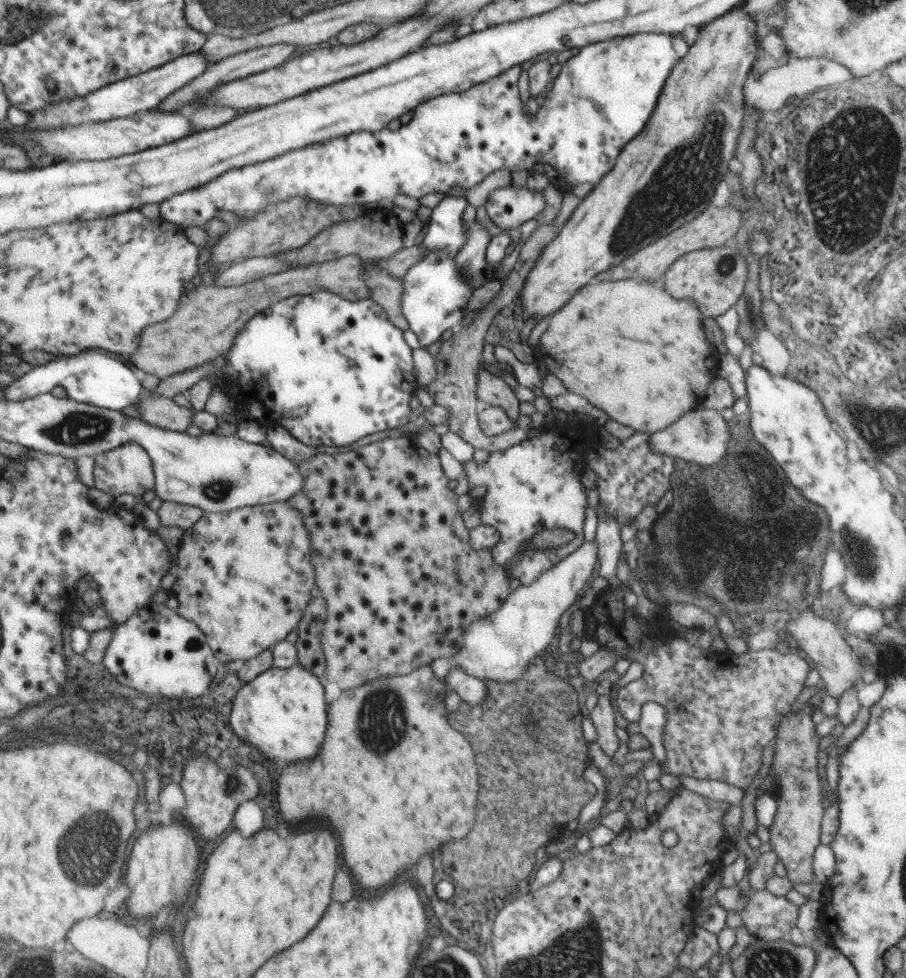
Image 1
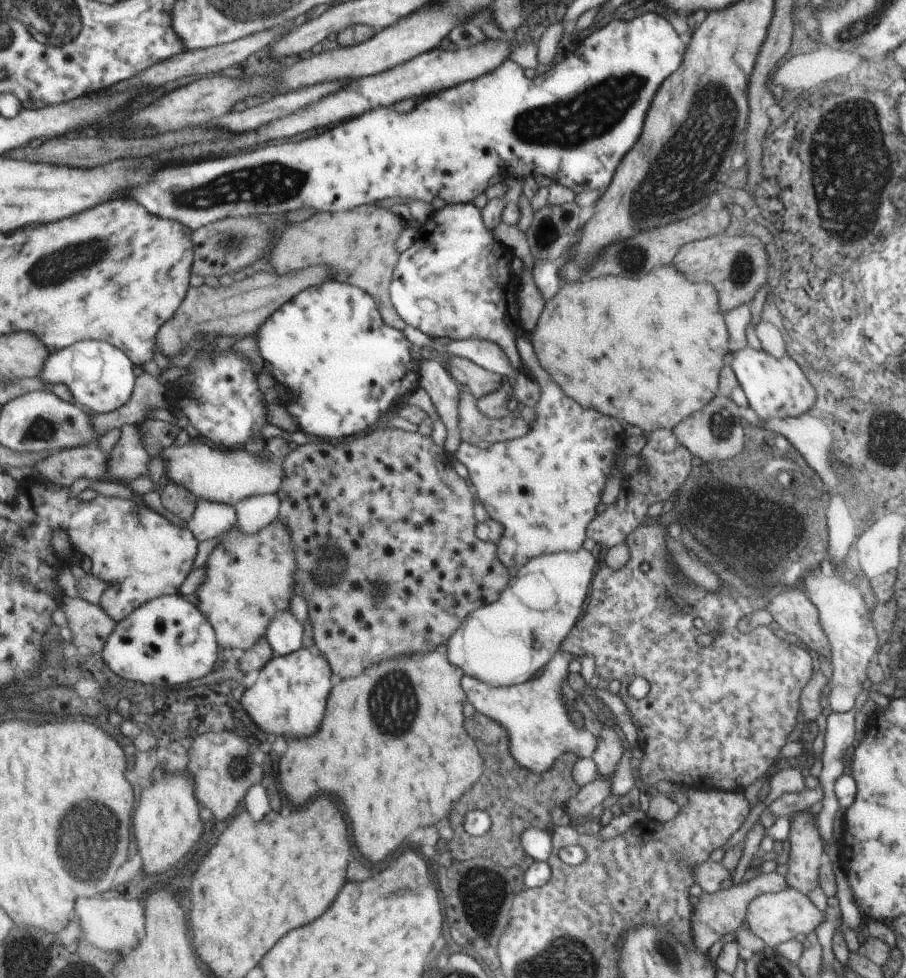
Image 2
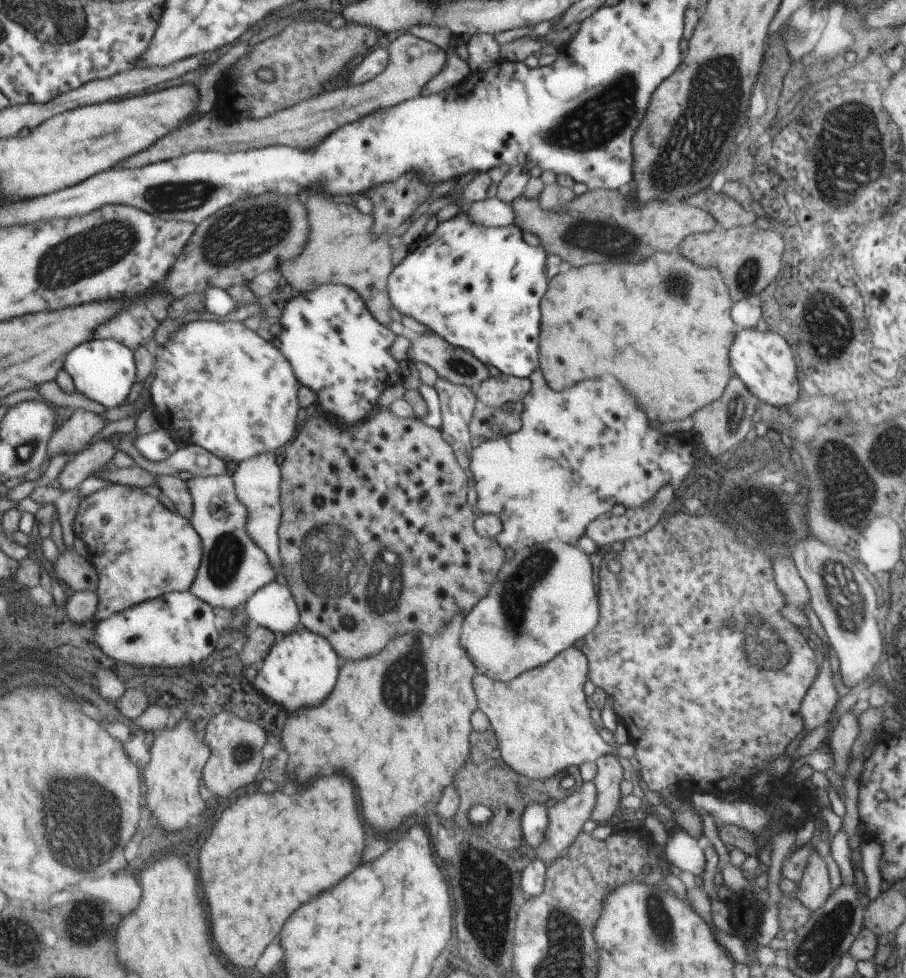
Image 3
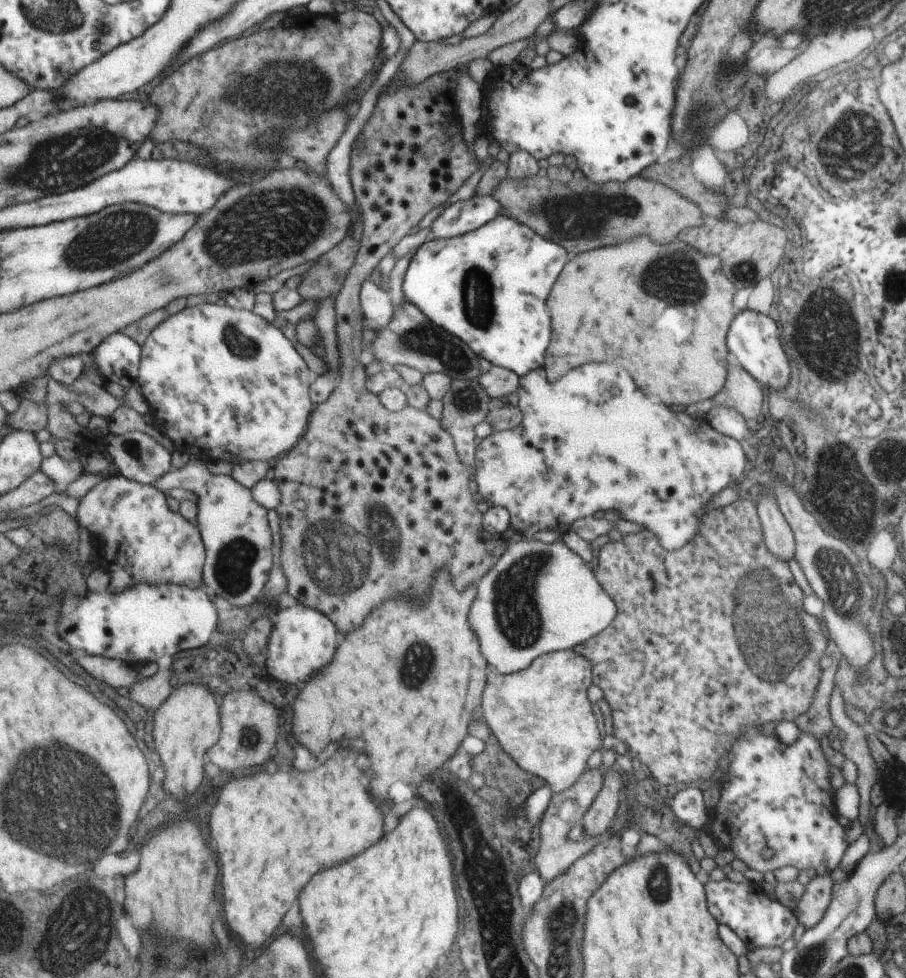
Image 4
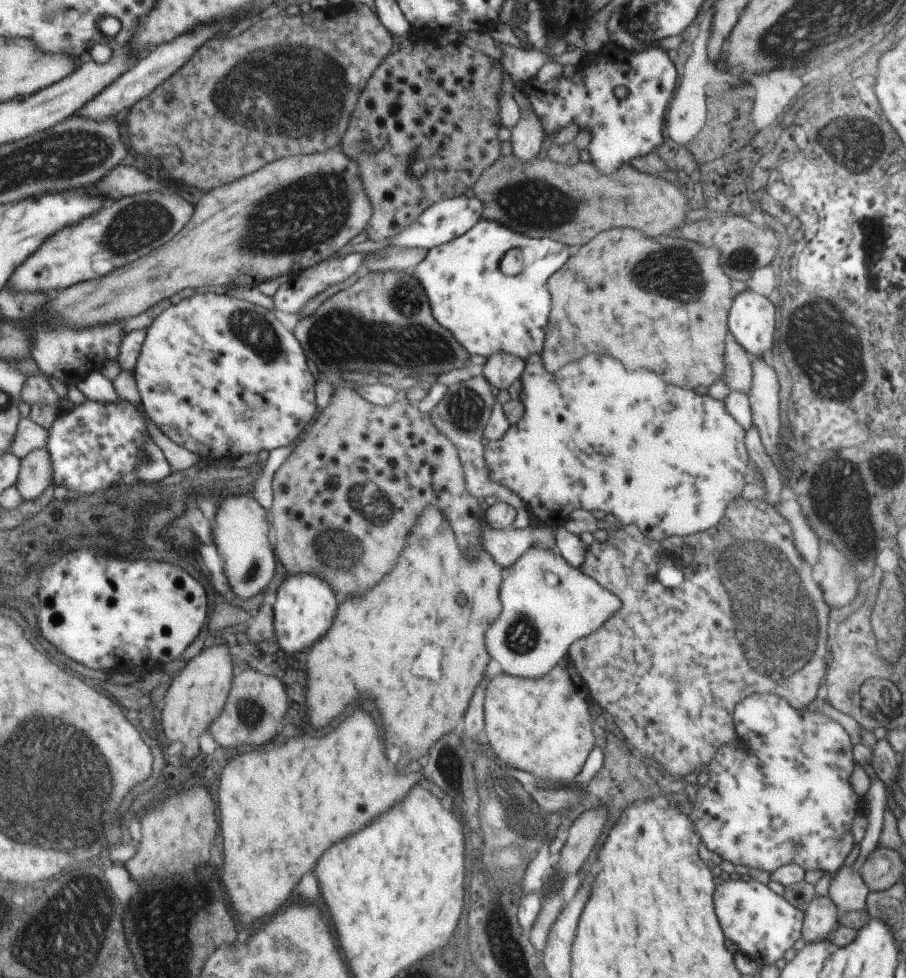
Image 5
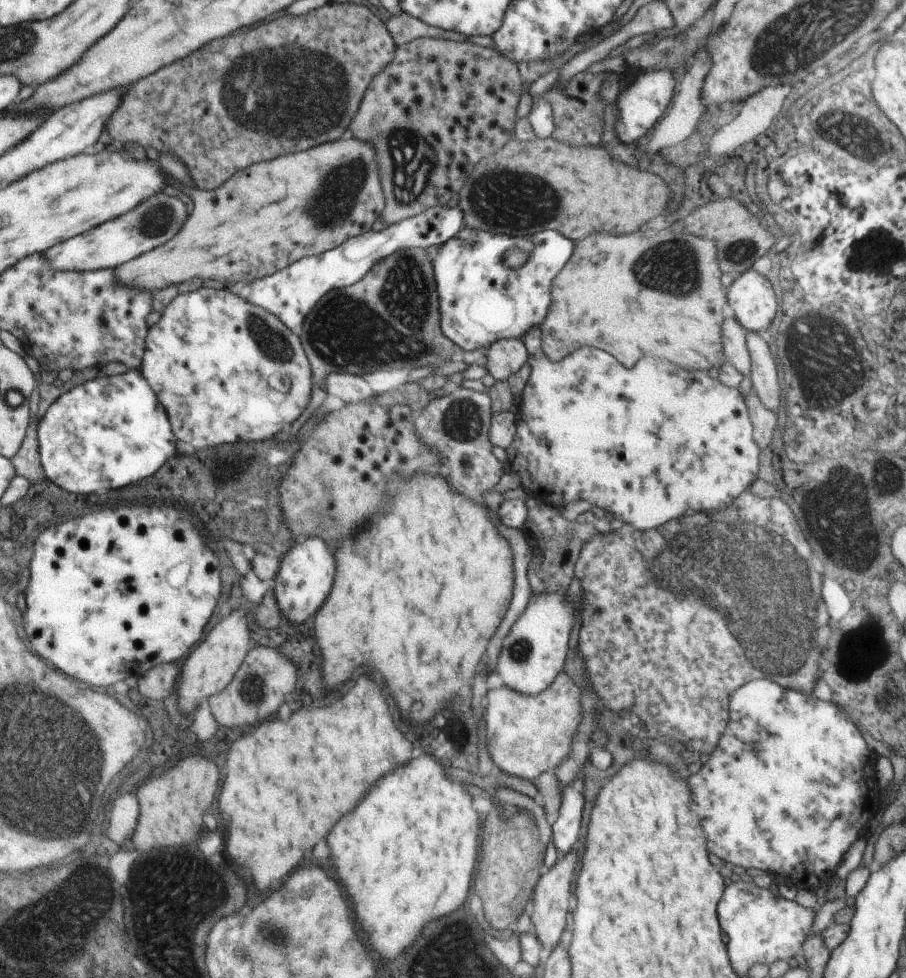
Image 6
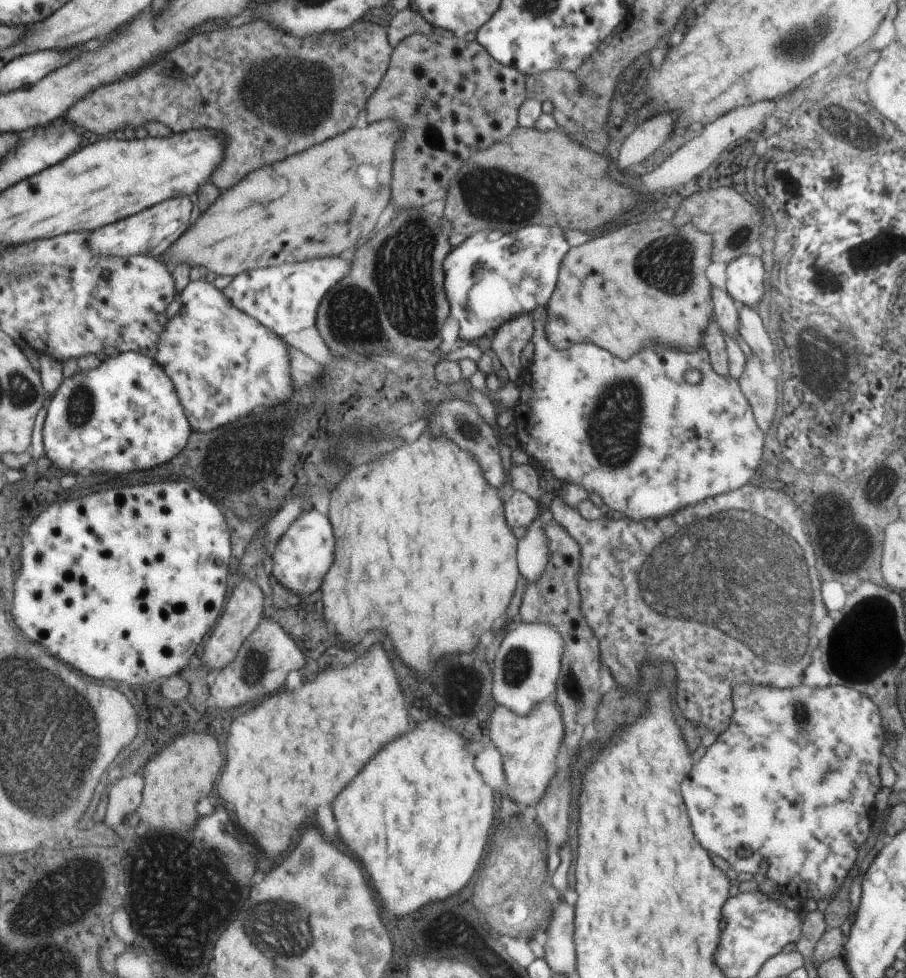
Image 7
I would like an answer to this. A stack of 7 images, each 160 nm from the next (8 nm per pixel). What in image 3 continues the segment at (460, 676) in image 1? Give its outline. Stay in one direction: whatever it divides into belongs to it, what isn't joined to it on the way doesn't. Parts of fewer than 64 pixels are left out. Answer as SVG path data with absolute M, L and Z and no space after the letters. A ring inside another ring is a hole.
M574 646L507 683L476 674L472 684L477 708L488 718L501 757L508 767L531 779L546 779L568 766L595 762L605 754L628 759L635 755L636 749L631 742L612 744L608 735L590 717L584 693L587 678L589 664L586 655Z

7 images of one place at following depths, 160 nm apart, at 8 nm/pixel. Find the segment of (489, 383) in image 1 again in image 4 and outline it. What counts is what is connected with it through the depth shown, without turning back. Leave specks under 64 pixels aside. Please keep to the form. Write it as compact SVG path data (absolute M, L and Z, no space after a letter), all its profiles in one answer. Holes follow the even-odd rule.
M407 301L403 302L402 308L396 308L392 320L385 327L376 326L374 336L365 337L365 339L369 338L372 348L374 348L375 358L384 362L386 368L392 368L396 365L406 365L419 370L423 375L438 371L449 376L452 381L478 381L479 376L482 374L480 357L465 342L462 342L458 337L430 322L418 307Z

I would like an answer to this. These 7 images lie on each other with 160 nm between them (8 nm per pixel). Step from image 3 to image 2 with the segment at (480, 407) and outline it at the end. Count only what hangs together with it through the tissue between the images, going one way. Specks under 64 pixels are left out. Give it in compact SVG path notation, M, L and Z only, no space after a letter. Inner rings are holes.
M459 388L459 421L461 440L464 443L477 445L478 442L496 444L512 439L522 438L530 429L530 424L523 418L508 415L503 419L489 419L477 407L478 398L466 388Z

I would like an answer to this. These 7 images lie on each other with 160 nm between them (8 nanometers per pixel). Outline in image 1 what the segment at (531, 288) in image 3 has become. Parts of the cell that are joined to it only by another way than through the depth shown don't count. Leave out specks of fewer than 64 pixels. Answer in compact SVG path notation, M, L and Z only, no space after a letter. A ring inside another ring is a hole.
M445 196L432 209L429 229L421 244L425 257L406 273L403 284L403 313L409 328L416 334L422 347L434 344L448 328L461 324L464 308L474 291L455 263L455 256L462 250L470 229L462 226L462 212L466 208L465 197Z

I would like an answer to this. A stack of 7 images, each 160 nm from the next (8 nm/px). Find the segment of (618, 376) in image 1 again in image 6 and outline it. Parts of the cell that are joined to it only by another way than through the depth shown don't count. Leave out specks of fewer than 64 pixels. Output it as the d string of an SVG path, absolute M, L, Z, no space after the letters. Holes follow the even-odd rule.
M668 228L660 232L644 230L627 235L616 235L613 233L602 234L602 232L590 234L588 238L583 238L582 242L576 244L572 256L552 281L551 308L540 326L544 354L552 362L558 362L564 358L564 354L572 354L572 352L578 350L580 346L596 346L596 348L602 348L604 352L612 354L618 362L622 362L622 364L628 366L628 368L632 368L640 358L648 358L648 356L654 356L654 358L660 358L660 360L668 360L668 362L676 364L678 368L684 368L684 370L690 370L690 372L692 372L692 370L708 372L710 369L721 367L726 359L723 351L721 333L725 319L724 306L726 306L726 302L729 302L727 299L728 288L724 287L722 281L720 281L722 274L723 272L719 267L716 242L698 237L690 231L673 232Z

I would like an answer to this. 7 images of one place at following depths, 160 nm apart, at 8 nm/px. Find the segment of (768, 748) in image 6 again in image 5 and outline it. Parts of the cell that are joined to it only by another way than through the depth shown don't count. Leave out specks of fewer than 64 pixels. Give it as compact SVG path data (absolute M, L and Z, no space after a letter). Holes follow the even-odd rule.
M754 694L750 698L744 698L735 706L734 712L734 728L736 734L739 736L738 740L742 741L742 746L737 746L732 742L727 745L721 746L714 756L714 760L710 762L710 780L706 786L700 788L693 804L692 812L689 814L691 822L698 828L704 844L708 846L708 850L712 850L719 854L724 860L730 860L732 864L748 866L748 868L758 868L764 872L773 873L777 868L782 865L796 863L799 864L805 871L807 870L820 870L820 872L836 872L843 866L844 859L848 856L849 852L854 846L854 839L850 832L852 819L859 814L858 804L860 798L854 793L850 784L850 775L854 770L854 757L852 756L852 740L848 733L844 730L841 724L838 724L832 718L820 715L814 712L810 707L806 710L796 711L787 701L777 697L776 695L767 694Z

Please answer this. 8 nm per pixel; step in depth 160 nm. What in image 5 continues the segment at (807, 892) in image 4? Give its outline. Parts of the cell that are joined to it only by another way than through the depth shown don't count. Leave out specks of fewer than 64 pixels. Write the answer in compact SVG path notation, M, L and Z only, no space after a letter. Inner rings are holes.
M815 895L806 908L803 918L802 934L806 943L828 939L838 926L840 914L829 895Z

